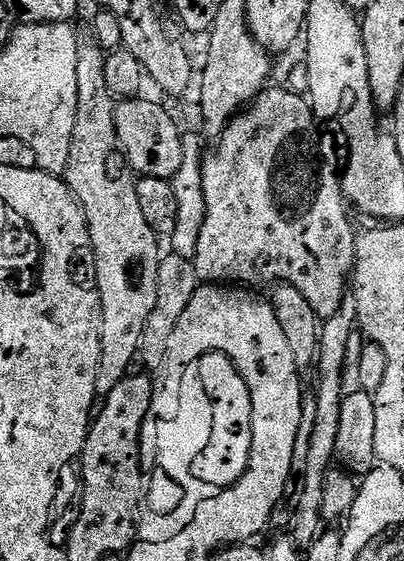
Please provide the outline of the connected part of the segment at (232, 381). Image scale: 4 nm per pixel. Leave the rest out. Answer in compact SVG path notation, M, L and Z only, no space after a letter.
M208 352L199 357L202 366L202 384L213 403L215 412L215 432L211 434L212 446L216 444L216 472L218 478L228 478L234 474L234 484L239 482L238 474L243 474L252 453L252 395L242 378L242 374L232 364L231 358L221 352Z

